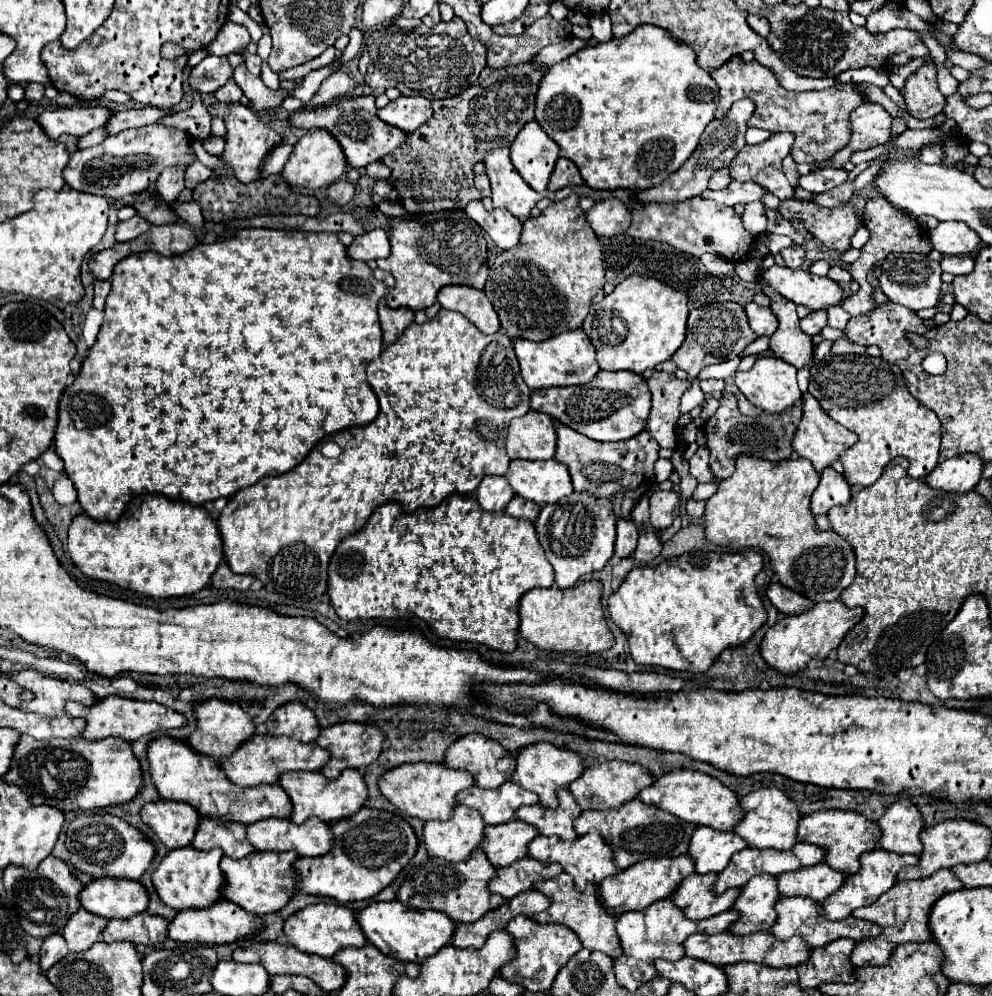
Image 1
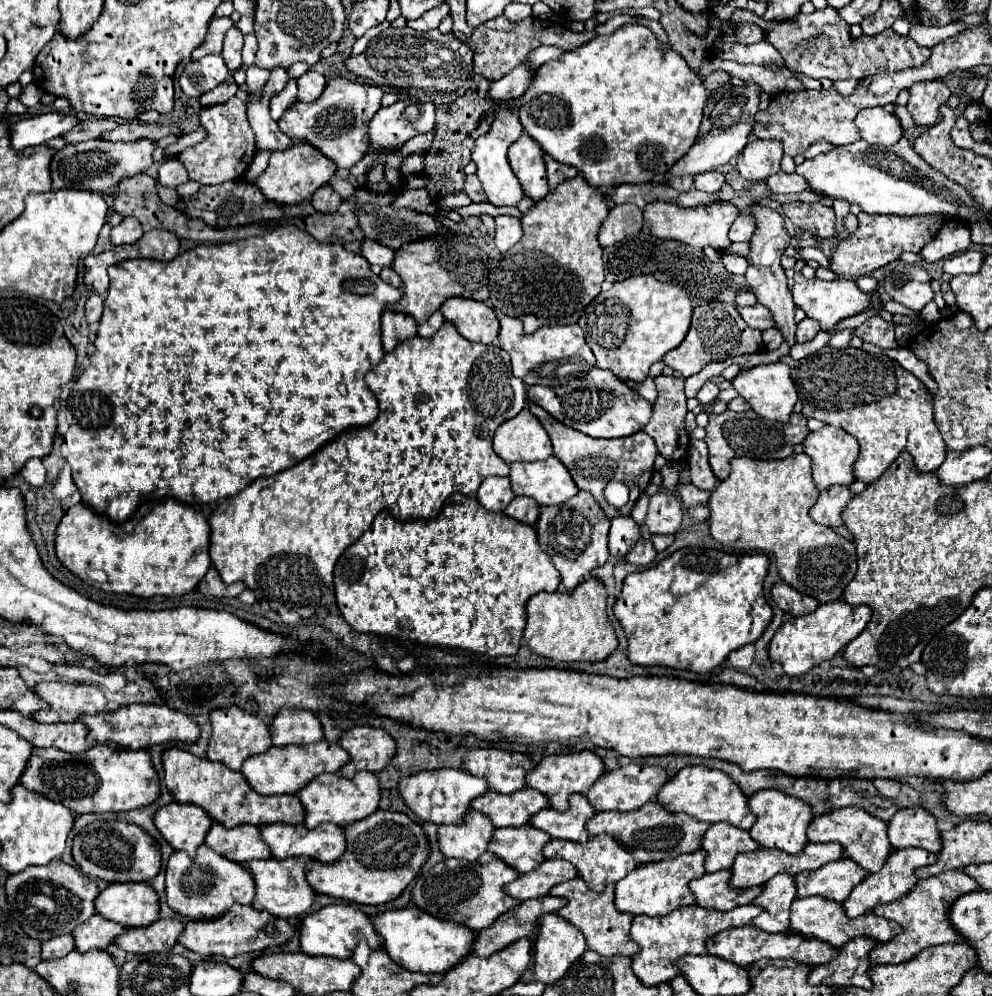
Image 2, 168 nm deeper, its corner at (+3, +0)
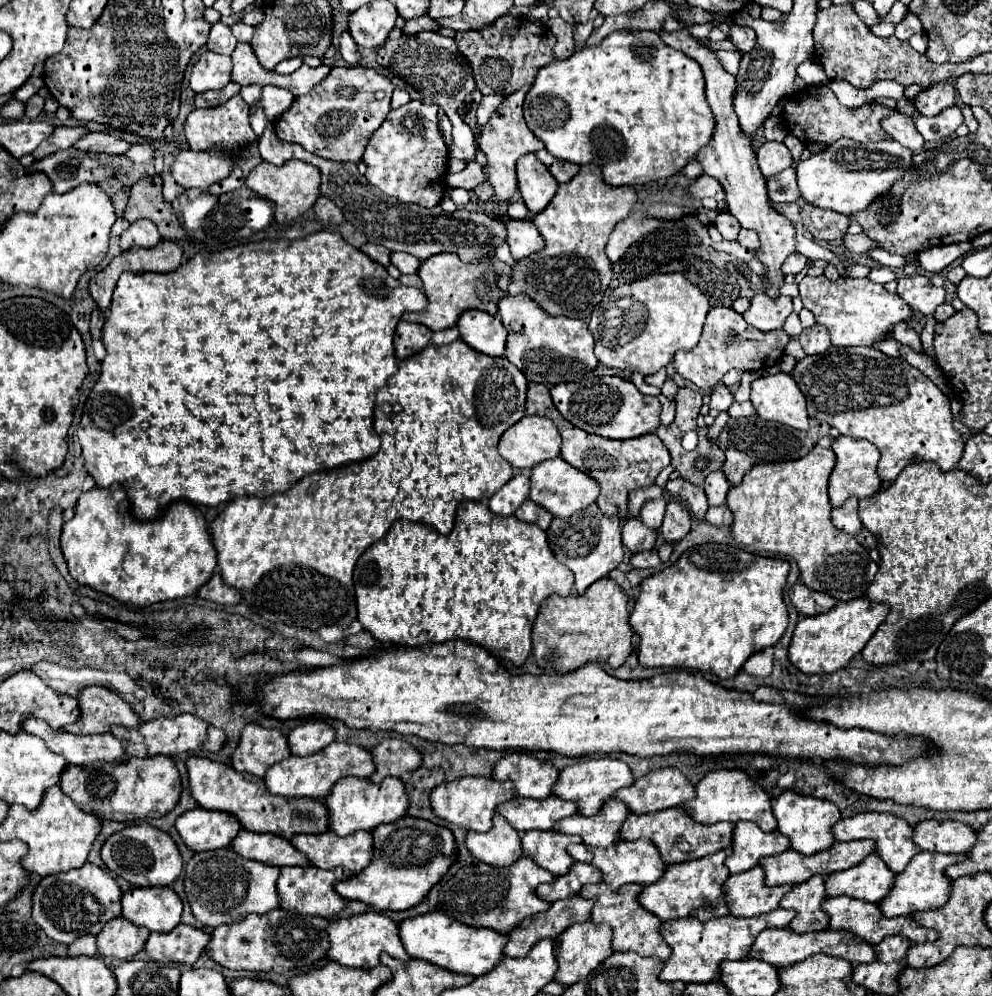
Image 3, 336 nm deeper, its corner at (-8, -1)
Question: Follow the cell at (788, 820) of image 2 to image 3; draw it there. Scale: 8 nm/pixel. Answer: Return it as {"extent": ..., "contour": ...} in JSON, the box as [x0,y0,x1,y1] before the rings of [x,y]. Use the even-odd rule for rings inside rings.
{"extent":[772,791,840,855],"contour":[[[784,791],[772,799],[772,811],[778,821],[778,831],[790,839],[790,847],[804,855],[814,855],[822,849],[828,849],[834,843],[832,825],[840,819],[840,811],[834,803],[828,803],[818,797],[798,795],[794,791]]]}

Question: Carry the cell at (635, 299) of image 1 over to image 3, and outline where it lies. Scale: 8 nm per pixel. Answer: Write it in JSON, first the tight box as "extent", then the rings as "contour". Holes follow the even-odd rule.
{"extent":[588,273,710,375],"contour":[[[682,273],[650,275],[642,281],[620,285],[614,289],[610,299],[606,297],[600,305],[596,305],[596,311],[592,311],[592,317],[588,323],[590,331],[594,335],[594,341],[596,341],[596,347],[594,347],[596,359],[604,367],[620,369],[624,373],[638,371],[642,375],[652,375],[652,373],[660,371],[662,367],[666,367],[678,349],[696,347],[708,309],[710,309],[710,305],[708,305],[706,295],[696,285],[686,281]]]}

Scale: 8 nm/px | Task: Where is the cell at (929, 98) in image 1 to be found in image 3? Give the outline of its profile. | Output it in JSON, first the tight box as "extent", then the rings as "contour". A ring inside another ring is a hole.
{"extent":[916,81,956,117],"contour":[[[940,81],[932,87],[928,87],[926,91],[922,91],[916,99],[916,109],[922,113],[922,115],[928,115],[928,117],[934,117],[938,115],[942,109],[946,107],[952,107],[956,103],[956,89],[950,81]]]}

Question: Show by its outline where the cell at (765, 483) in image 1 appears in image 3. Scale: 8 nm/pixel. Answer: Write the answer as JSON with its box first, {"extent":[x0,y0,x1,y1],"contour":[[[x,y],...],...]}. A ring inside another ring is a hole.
{"extent":[726,445,878,601],"contour":[[[816,445],[798,461],[756,465],[744,475],[740,485],[730,487],[726,505],[734,515],[732,537],[740,545],[758,553],[766,551],[794,559],[806,587],[828,593],[838,601],[850,601],[866,593],[878,565],[854,537],[830,523],[828,477],[834,469],[834,459],[830,449]]]}

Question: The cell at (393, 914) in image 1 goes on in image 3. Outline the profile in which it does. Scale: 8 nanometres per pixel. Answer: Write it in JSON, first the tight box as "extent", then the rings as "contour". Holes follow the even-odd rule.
{"extent":[398,911,506,977],"contour":[[[438,911],[418,915],[418,917],[408,917],[398,925],[398,929],[400,929],[400,939],[404,943],[404,949],[410,957],[424,959],[442,969],[454,973],[466,973],[474,977],[492,971],[492,965],[496,965],[502,959],[502,949],[506,943],[506,935],[500,935],[484,927],[464,925]]]}

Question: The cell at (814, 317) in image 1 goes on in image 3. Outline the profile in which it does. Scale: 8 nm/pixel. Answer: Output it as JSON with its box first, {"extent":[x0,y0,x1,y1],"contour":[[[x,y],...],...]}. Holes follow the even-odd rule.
{"extent":[798,325,830,355],"contour":[[[812,325],[808,329],[804,329],[798,337],[802,349],[808,353],[808,355],[816,355],[816,353],[824,353],[828,347],[830,347],[830,335],[828,335],[828,329],[824,325]]]}

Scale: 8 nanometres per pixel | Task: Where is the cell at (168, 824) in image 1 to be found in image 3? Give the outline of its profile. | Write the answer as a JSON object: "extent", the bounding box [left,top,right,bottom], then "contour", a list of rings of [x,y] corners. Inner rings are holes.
{"extent":[174,807,242,851],"contour":[[[196,807],[182,813],[174,823],[178,835],[192,851],[210,851],[230,845],[230,839],[242,829],[228,813]]]}

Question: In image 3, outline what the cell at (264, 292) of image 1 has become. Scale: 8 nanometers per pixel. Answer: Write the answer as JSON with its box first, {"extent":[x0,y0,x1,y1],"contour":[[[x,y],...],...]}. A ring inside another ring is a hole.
{"extent":[78,231,428,521],"contour":[[[316,231],[294,241],[266,239],[222,251],[202,251],[172,273],[122,273],[102,333],[106,347],[102,373],[84,403],[78,429],[85,468],[94,477],[96,487],[104,489],[112,483],[128,483],[122,487],[132,503],[132,515],[138,521],[148,521],[178,499],[216,507],[220,501],[230,501],[230,497],[240,495],[268,497],[292,487],[304,473],[336,469],[352,461],[368,459],[380,449],[380,437],[374,431],[376,391],[398,371],[398,359],[392,345],[396,325],[404,311],[422,311],[426,303],[428,301],[420,289],[406,287],[398,279],[392,279],[380,263],[372,261],[366,253],[344,243],[338,233],[330,231]]]}

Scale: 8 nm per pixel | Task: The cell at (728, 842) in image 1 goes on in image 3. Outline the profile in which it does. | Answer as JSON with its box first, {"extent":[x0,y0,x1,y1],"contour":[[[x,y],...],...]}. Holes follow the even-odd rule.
{"extent":[726,821,788,873],"contour":[[[740,821],[734,825],[732,855],[726,857],[726,867],[730,869],[730,873],[742,873],[756,867],[760,857],[778,855],[788,847],[788,839],[778,831],[766,833],[756,827],[756,823]]]}

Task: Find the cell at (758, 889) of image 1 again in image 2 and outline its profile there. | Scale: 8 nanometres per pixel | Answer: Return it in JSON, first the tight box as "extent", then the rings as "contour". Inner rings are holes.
{"extent":[755,874,797,932],"contour":[[[777,874],[767,884],[757,904],[765,908],[765,914],[755,918],[755,926],[765,932],[787,932],[789,930],[789,908],[797,898],[795,878],[791,874]]]}

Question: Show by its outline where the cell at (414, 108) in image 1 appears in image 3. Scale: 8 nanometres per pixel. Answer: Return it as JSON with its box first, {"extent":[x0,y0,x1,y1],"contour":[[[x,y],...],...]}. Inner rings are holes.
{"extent":[362,101,448,207],"contour":[[[410,101],[400,109],[392,109],[378,131],[370,137],[362,161],[366,163],[366,179],[382,193],[396,197],[402,203],[418,203],[434,207],[442,199],[446,187],[444,169],[448,161],[448,147],[442,139],[436,119],[436,105]]]}

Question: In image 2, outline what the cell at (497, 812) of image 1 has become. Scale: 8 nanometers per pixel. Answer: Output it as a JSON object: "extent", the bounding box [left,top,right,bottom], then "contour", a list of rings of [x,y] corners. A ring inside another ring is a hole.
{"extent":[471,788,551,828],"contour":[[[523,788],[515,794],[483,794],[471,802],[471,808],[485,812],[497,828],[517,828],[527,824],[537,812],[551,808],[551,802],[537,790]]]}

